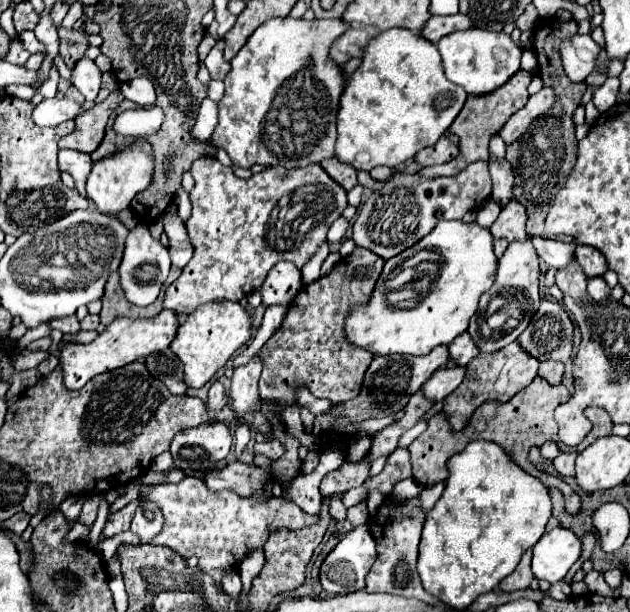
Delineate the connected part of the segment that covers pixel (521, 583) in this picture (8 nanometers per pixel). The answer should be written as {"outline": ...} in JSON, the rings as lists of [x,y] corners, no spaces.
{"outline":[[[529,549],[529,551],[523,553],[517,569],[499,583],[499,589],[507,591],[507,593],[517,591],[517,589],[529,589],[533,579],[535,579],[535,575],[531,571],[531,549]]]}

